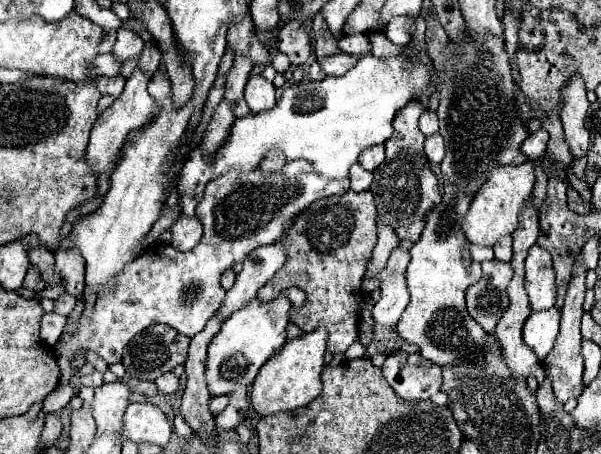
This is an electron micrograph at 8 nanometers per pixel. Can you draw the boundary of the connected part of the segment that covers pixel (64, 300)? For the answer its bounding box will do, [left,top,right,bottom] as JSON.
[56,292,72,316]

